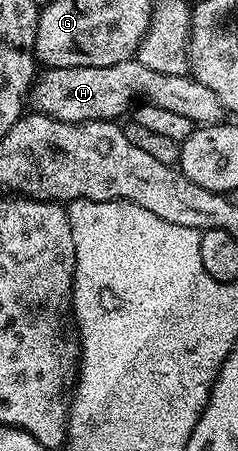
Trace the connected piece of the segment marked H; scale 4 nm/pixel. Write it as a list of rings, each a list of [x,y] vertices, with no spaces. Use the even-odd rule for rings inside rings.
[[[134,57],[105,67],[49,67],[37,74],[30,92],[33,112],[67,123],[89,123],[99,119],[116,121],[121,118],[119,115],[127,116],[137,101],[153,103],[158,109],[171,109],[181,117],[190,117],[193,125],[221,122],[222,108],[210,89],[188,75],[154,73]]]

